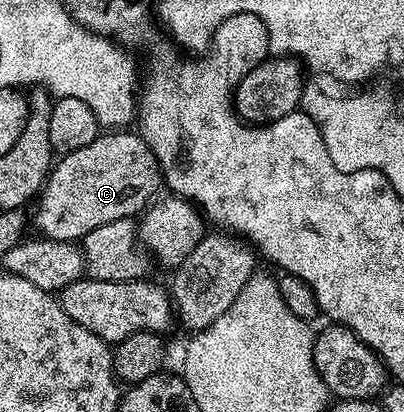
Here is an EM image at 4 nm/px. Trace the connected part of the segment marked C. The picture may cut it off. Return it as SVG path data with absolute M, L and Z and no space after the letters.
M113 130L100 133L99 137L82 150L73 150L62 157L63 160L54 165L51 174L37 197L33 212L33 228L45 240L57 242L79 242L88 236L97 226L105 226L105 222L129 220L138 217L156 199L155 191L161 188L159 163L149 150L140 133L131 130Z

